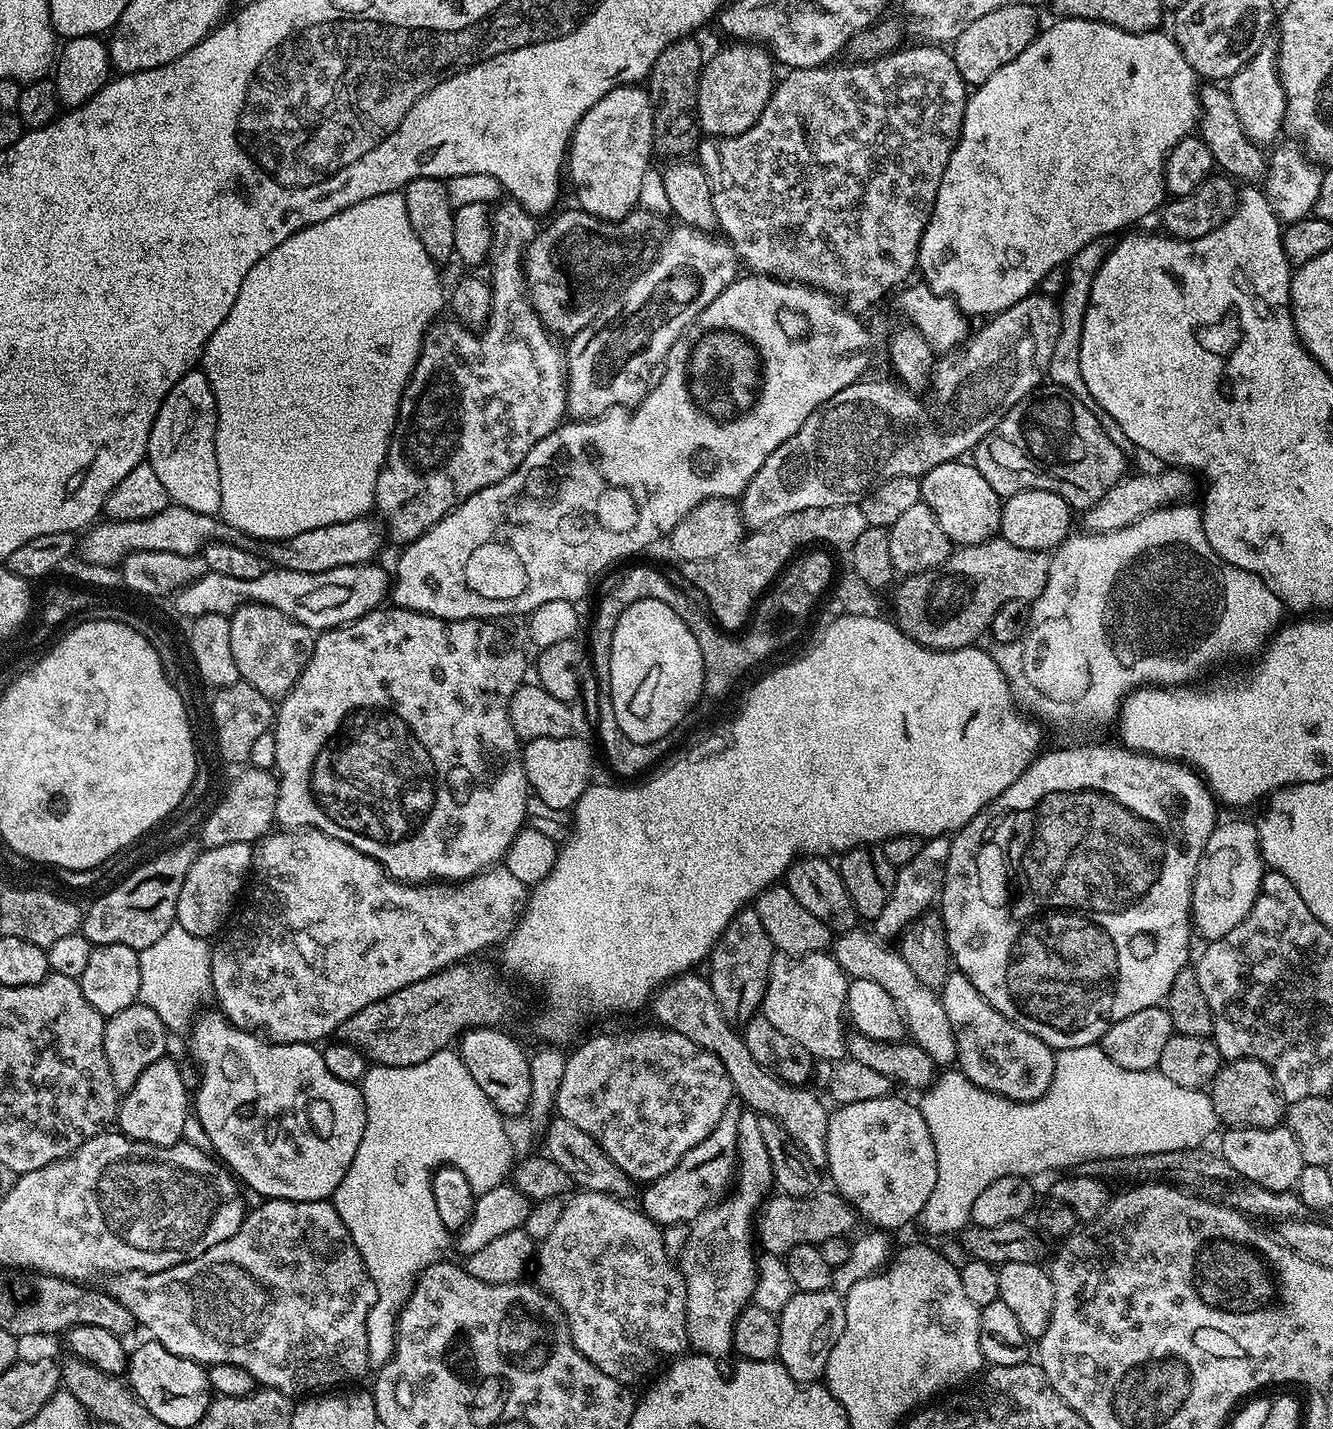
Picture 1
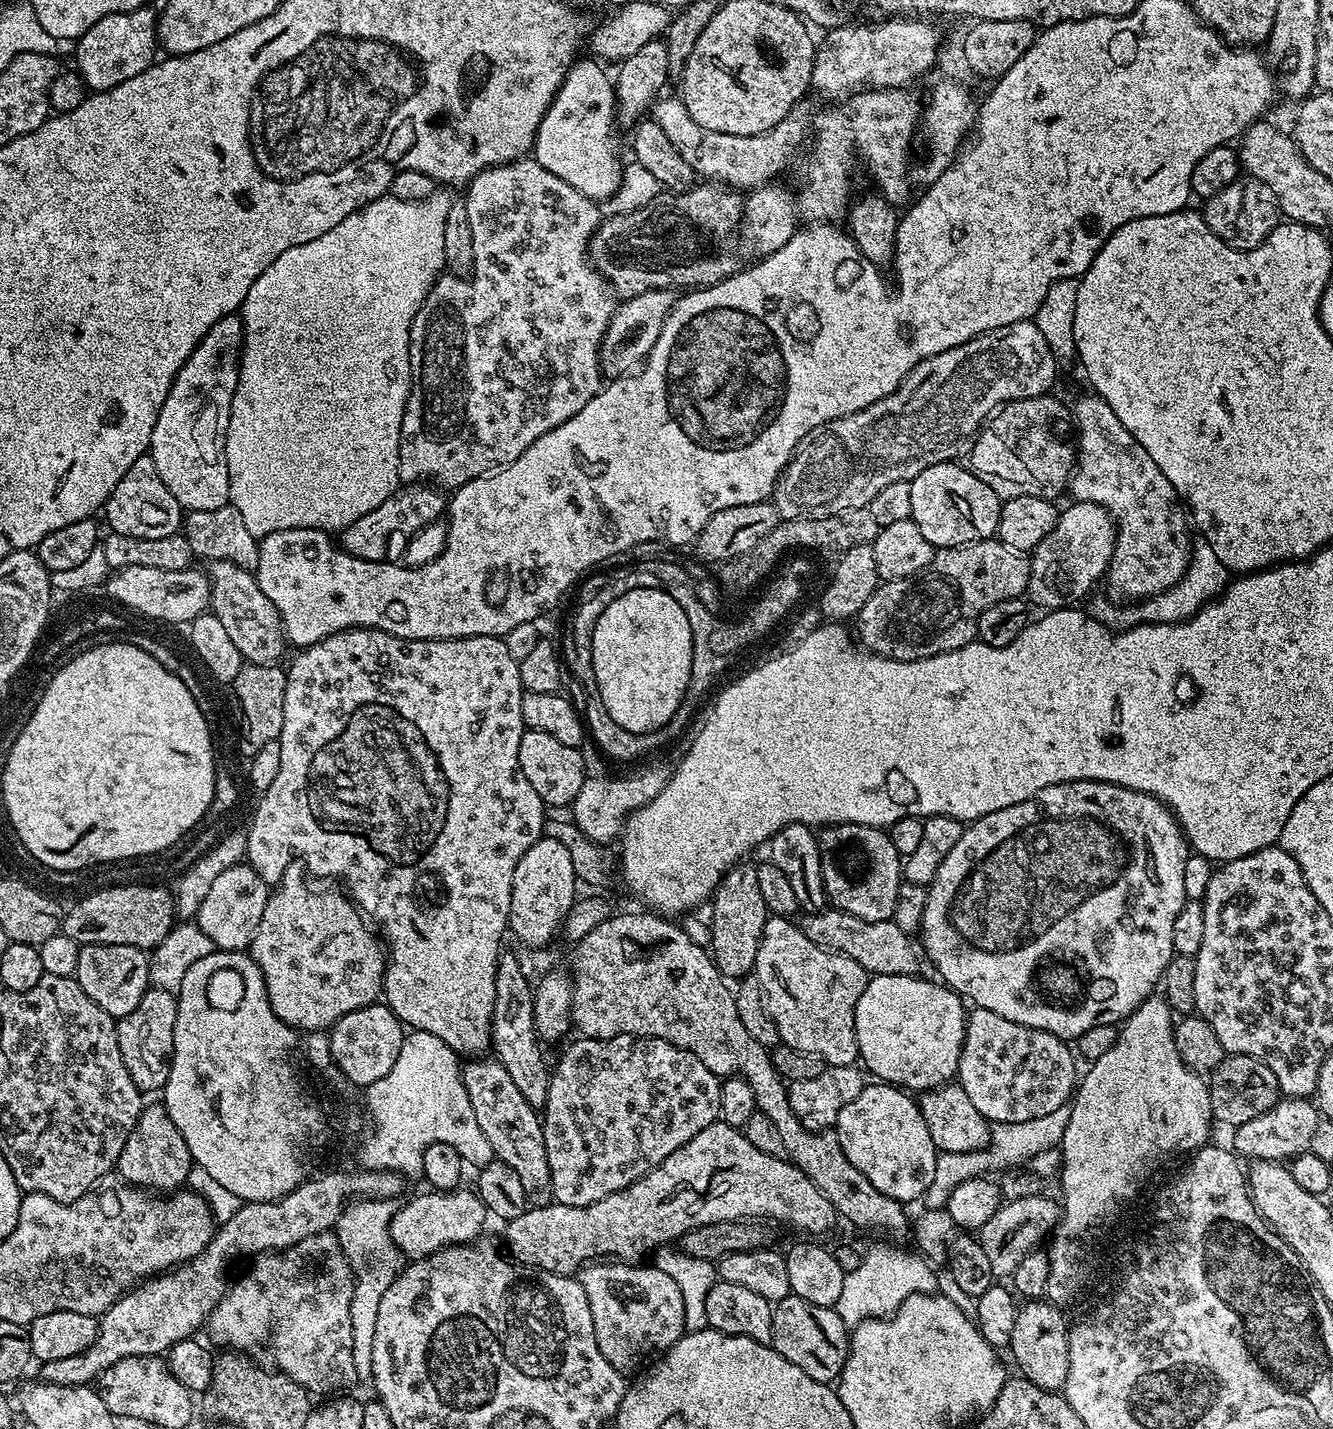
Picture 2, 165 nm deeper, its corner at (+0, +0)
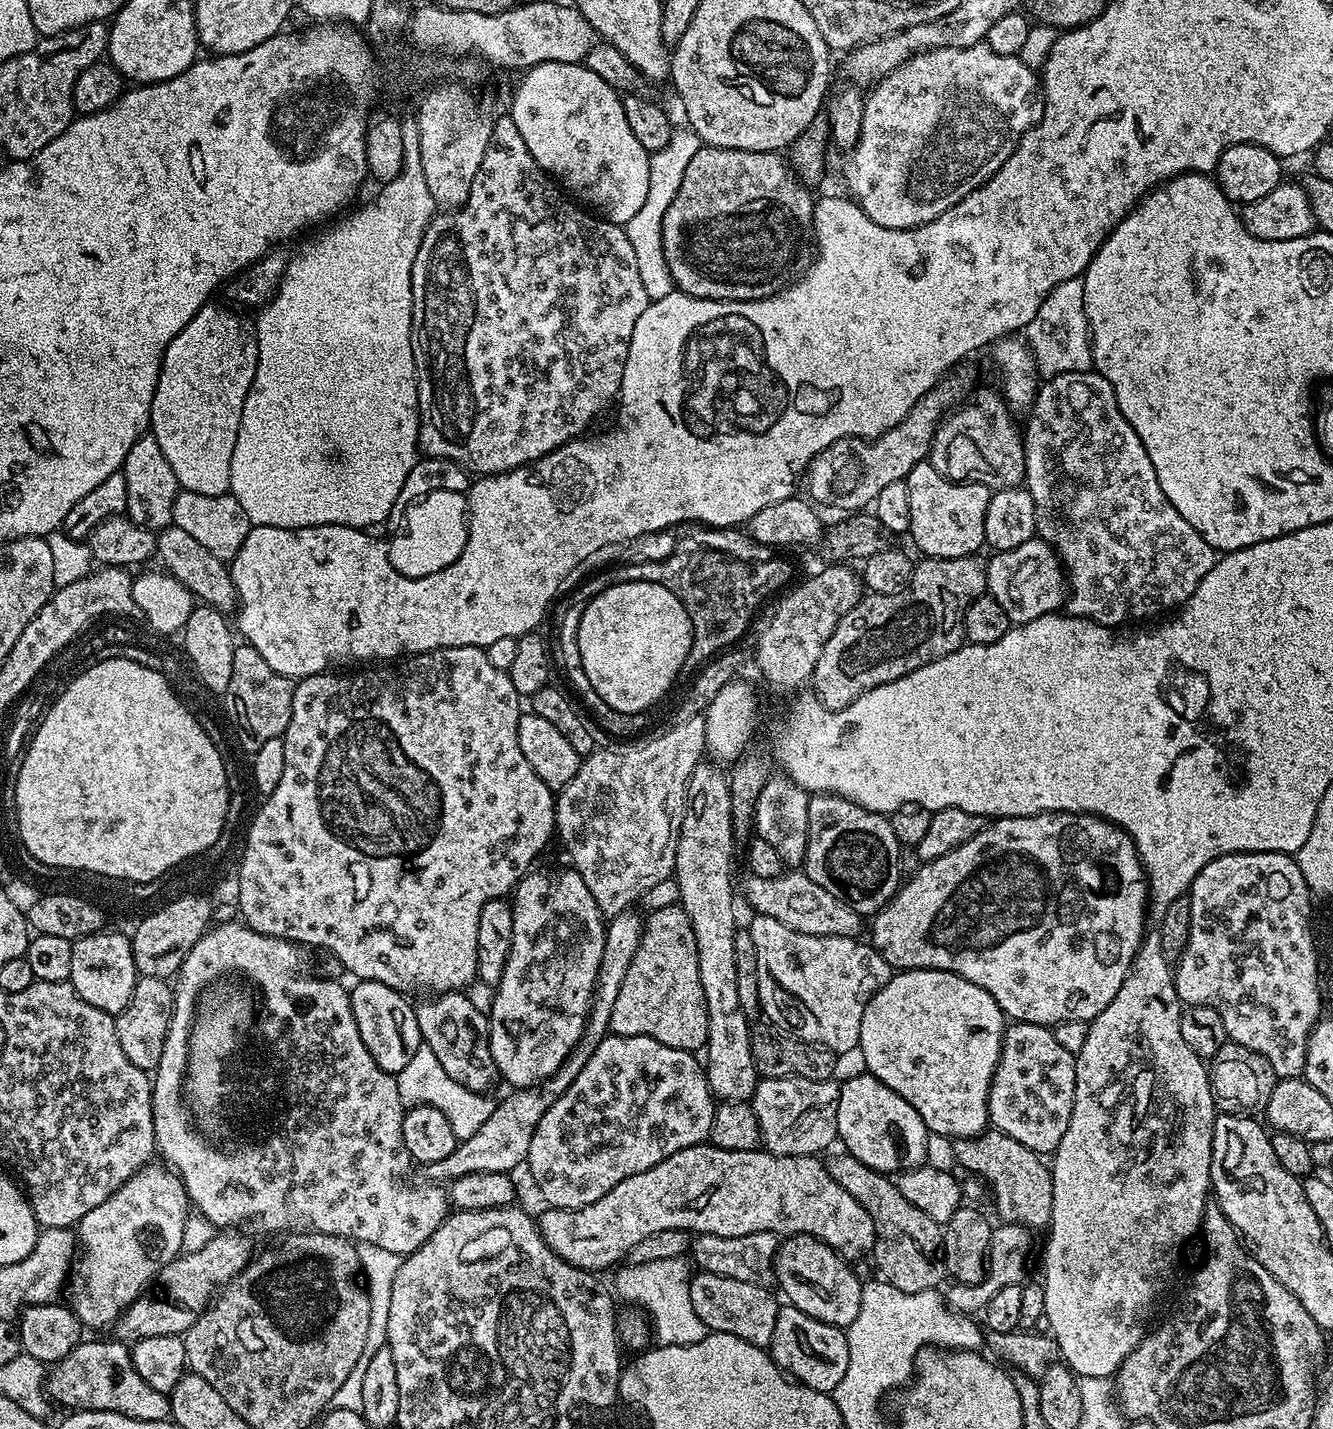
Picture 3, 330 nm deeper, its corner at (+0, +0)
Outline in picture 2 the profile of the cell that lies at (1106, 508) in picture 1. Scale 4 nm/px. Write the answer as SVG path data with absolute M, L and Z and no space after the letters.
M1081 500L1069 503L1069 505L1065 512L1063 509L1057 515L1054 530L1050 530L1050 534L1046 534L1046 538L1042 538L1042 542L1038 542L1038 546L1032 549L1030 553L1028 562L1030 580L1026 596L1033 605L1041 604L1041 609L1044 610L1070 608L1079 605L1081 603L1079 600L1099 580L1101 583L1102 577L1107 573L1108 565L1112 559L1112 550L1116 545L1116 525L1112 523L1112 517L1102 506Z

